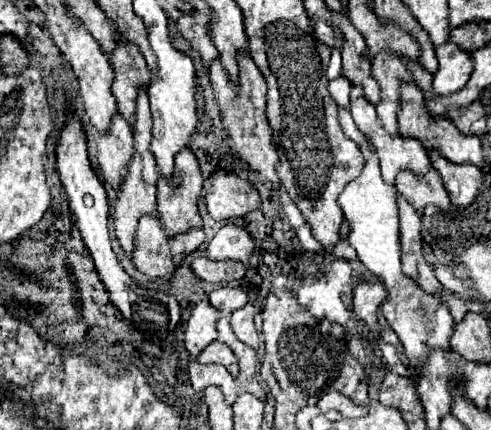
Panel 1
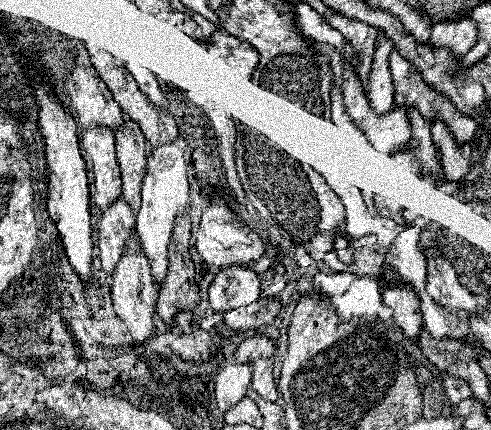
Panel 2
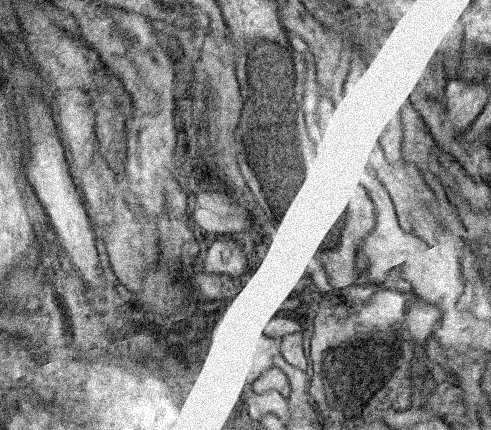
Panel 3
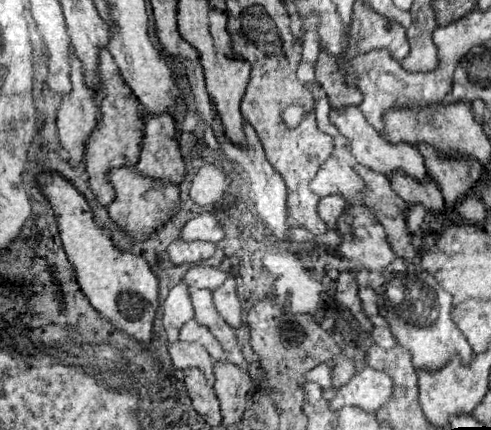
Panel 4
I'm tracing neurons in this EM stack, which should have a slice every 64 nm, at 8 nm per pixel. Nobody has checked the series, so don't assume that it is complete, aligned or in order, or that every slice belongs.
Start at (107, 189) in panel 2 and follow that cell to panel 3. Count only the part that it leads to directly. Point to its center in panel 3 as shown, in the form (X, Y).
(74, 106)

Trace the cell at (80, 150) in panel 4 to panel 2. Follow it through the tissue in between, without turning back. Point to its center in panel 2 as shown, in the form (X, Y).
(117, 225)

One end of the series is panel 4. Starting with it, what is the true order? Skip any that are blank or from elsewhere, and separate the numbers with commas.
4, 1, 3, 2

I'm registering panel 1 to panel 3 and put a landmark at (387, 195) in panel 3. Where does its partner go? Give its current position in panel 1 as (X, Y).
(375, 147)

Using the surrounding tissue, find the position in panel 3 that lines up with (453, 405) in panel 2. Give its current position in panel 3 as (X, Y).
(440, 393)

